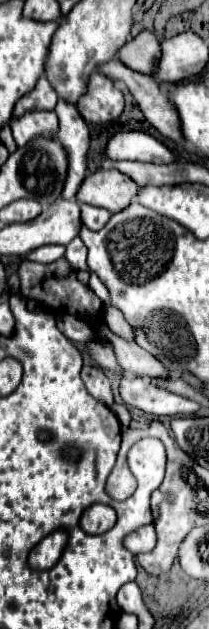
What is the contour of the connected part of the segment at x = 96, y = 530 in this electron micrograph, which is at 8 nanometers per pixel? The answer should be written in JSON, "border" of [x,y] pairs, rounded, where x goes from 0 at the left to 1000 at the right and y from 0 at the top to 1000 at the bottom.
{"border":[[[445,801],[397,814],[397,839],[426,849],[493,849],[550,833],[550,811],[512,801]]]}

